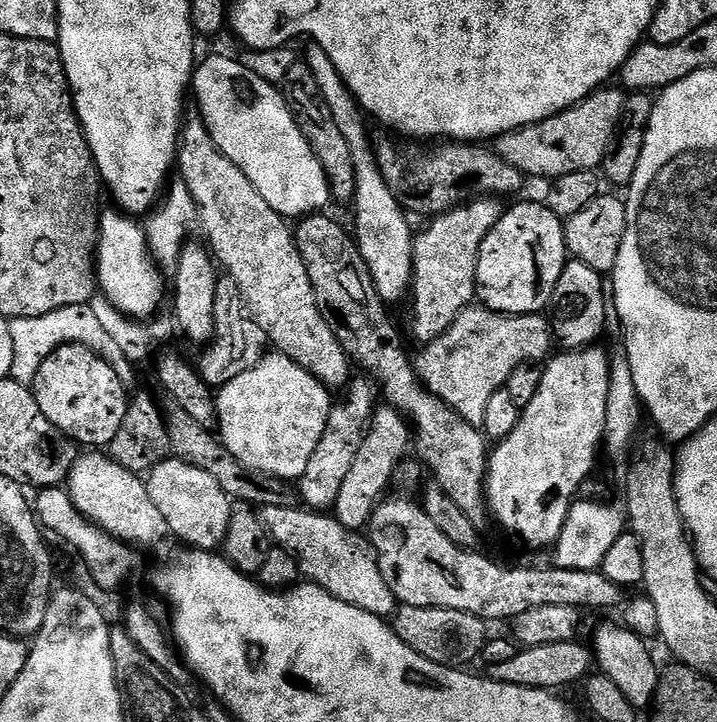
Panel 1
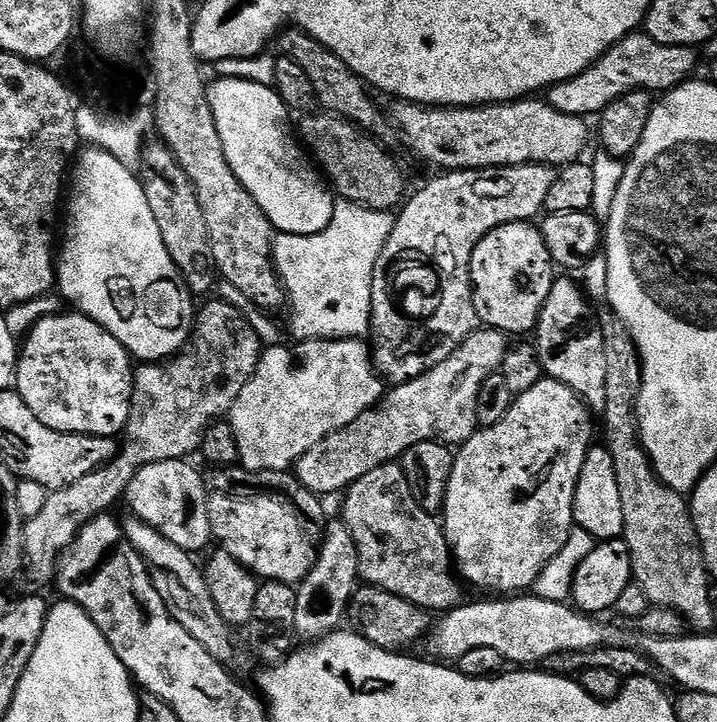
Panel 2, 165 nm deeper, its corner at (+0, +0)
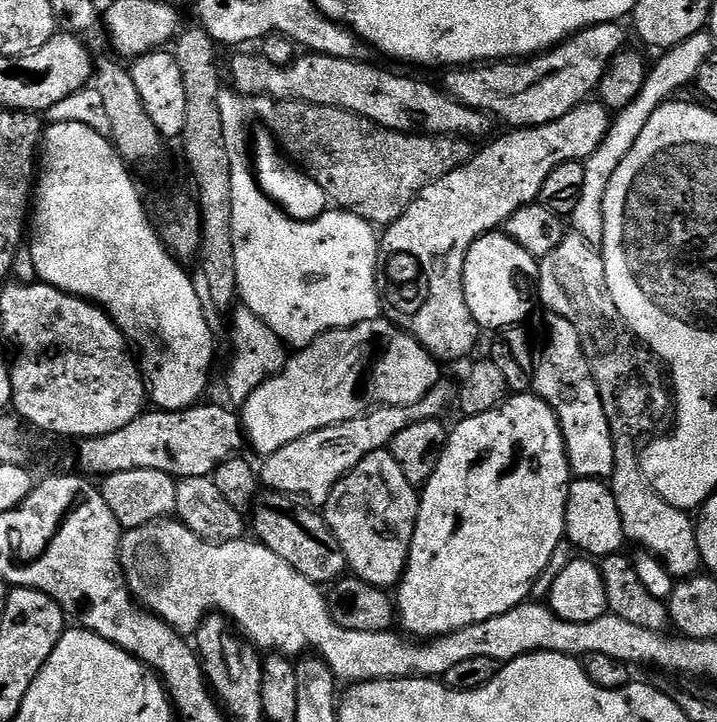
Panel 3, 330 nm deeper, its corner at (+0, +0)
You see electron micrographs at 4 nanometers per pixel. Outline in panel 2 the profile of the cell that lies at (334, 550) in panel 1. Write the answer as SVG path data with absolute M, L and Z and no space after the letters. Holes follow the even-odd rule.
M216 492L209 497L208 513L213 539L221 551L242 562L259 579L296 586L308 577L316 564L315 545L280 495L239 497Z

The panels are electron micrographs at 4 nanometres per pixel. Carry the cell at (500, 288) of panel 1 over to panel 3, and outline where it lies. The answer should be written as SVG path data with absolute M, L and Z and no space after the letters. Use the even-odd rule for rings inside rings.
M503 231L486 232L470 246L464 263L464 293L472 308L472 317L481 329L515 328L538 308L534 297L538 292L540 265L537 257L514 242Z

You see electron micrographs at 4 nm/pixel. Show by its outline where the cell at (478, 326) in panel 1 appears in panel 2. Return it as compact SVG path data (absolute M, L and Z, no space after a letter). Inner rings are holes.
M477 327L462 342L462 346L458 346L458 350L454 350L454 354L446 358L446 362L438 362L438 366L426 370L426 374L395 385L377 407L363 412L357 420L350 422L350 426L322 438L318 446L310 446L310 450L306 450L306 454L302 454L302 458L294 466L302 486L306 486L306 490L310 490L315 496L327 498L335 492L343 493L354 482L358 482L362 474L370 474L370 470L378 470L378 466L399 461L404 452L418 442L436 440L439 444L449 446L459 446L467 442L478 430L475 404L478 402L479 387L489 375L499 373L500 363L509 347L510 340L505 333L496 328Z

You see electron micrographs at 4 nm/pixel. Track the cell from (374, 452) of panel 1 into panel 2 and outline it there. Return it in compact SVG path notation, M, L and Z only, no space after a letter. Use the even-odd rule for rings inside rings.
M329 519L318 544L316 564L296 588L295 635L307 642L315 642L337 631L343 625L340 623L349 615L352 596L361 580L358 550L350 530L344 525L343 519Z

